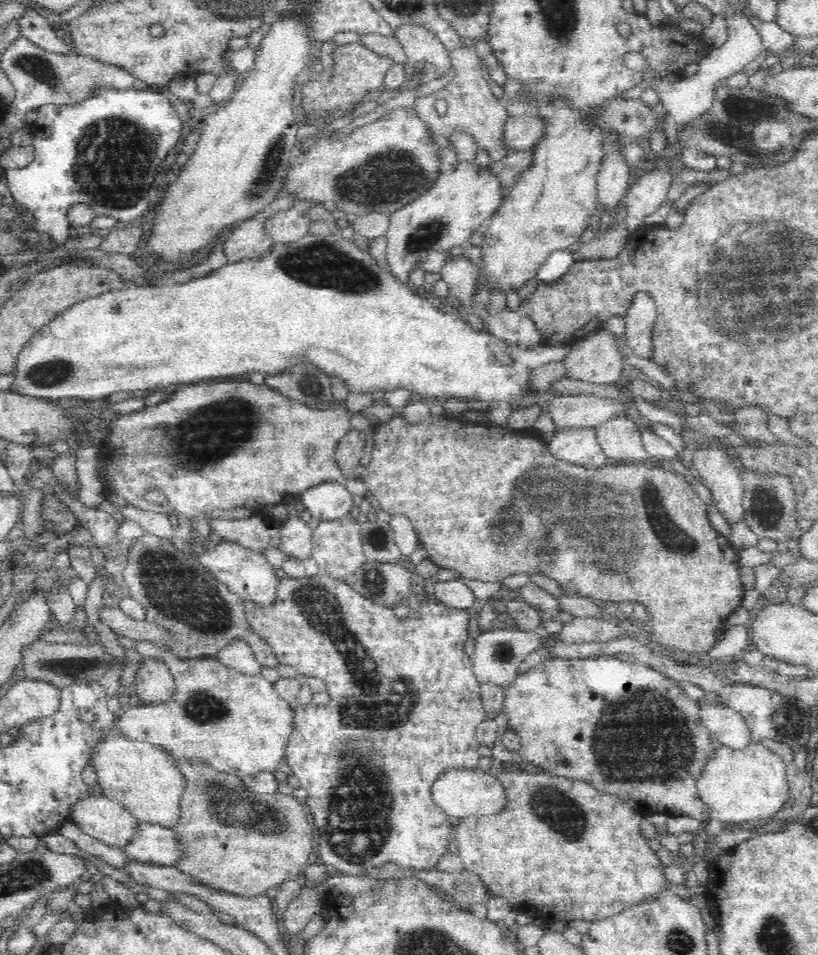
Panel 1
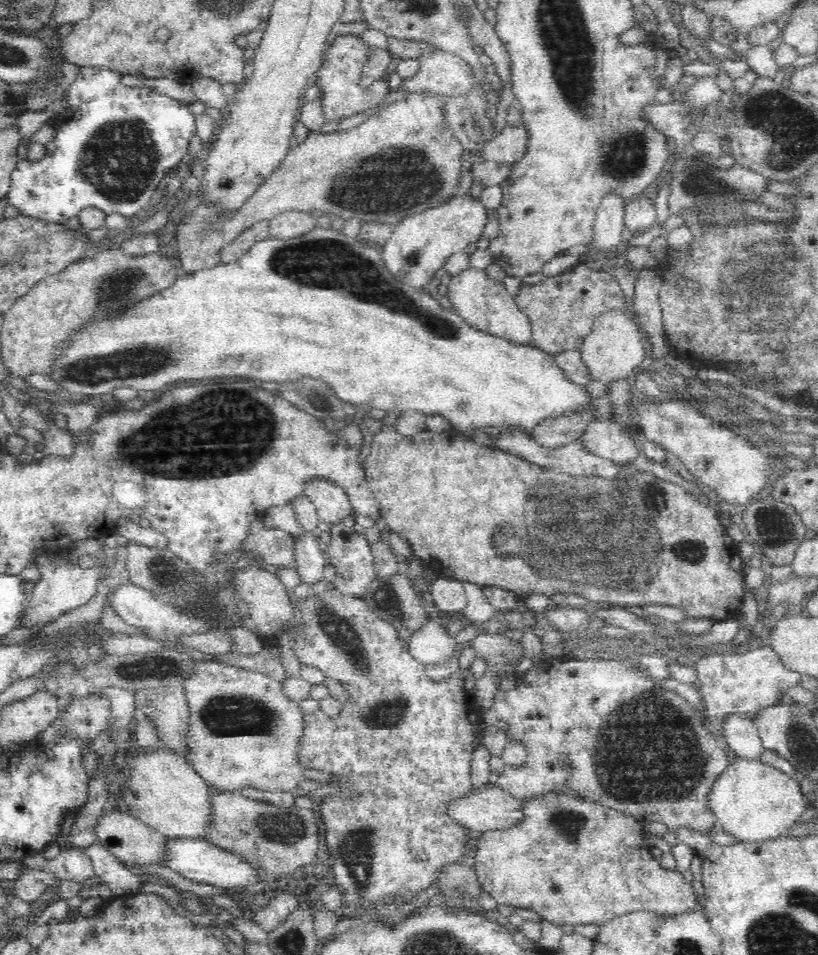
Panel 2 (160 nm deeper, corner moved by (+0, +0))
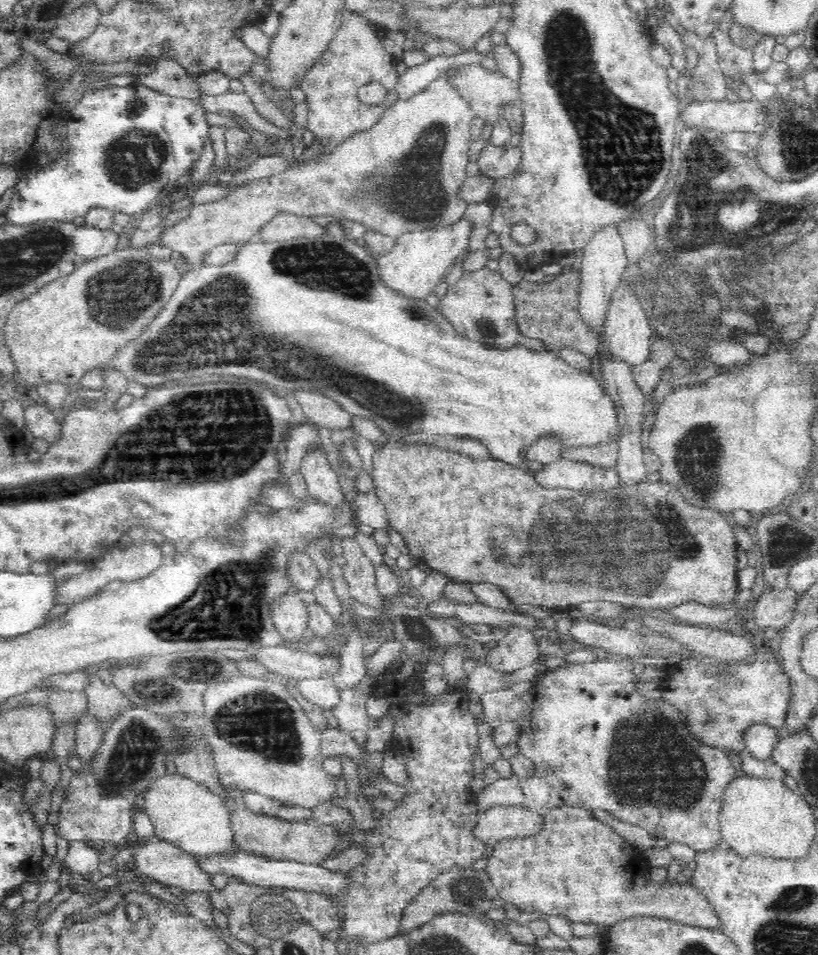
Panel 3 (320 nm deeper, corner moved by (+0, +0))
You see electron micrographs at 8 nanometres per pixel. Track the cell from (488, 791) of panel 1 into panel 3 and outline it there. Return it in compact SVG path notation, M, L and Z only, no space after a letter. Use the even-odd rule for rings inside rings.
M495 804L477 816L471 830L485 846L493 846L506 837L530 836L541 827L543 815L518 805Z

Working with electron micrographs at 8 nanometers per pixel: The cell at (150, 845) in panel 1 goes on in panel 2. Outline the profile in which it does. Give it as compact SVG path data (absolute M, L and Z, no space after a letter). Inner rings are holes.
M165 836L165 849L161 860L163 860L164 867L192 881L226 889L257 884L255 870L247 866L245 862L241 862L241 858L198 837Z

